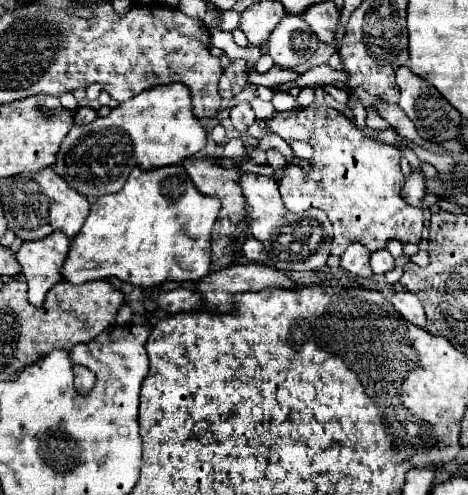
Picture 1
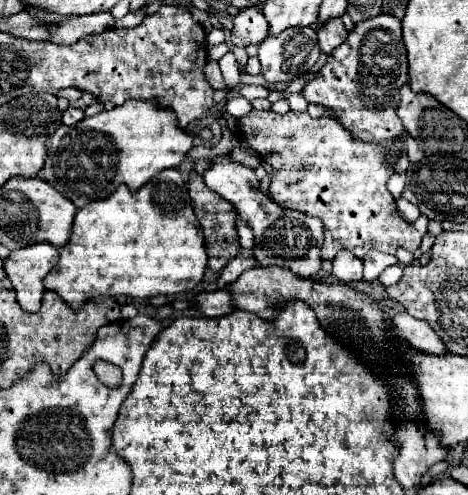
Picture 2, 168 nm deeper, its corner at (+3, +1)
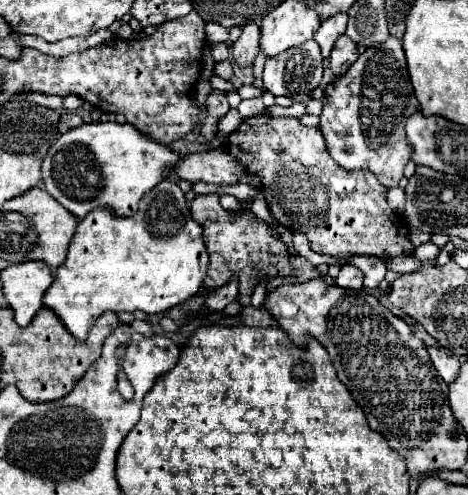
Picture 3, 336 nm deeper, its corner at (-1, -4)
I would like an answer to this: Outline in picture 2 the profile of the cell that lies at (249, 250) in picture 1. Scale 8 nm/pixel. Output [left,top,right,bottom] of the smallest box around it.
[216,250,256,288]

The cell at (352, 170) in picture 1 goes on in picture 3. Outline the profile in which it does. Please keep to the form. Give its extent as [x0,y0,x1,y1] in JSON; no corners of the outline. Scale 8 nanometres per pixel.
[226,113,414,261]

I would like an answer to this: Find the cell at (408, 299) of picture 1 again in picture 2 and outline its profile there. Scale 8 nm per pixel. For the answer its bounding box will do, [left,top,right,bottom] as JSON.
[394,312,446,354]

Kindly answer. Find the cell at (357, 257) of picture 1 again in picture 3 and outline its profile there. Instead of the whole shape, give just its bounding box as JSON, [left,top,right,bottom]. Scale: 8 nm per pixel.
[336,265,362,289]

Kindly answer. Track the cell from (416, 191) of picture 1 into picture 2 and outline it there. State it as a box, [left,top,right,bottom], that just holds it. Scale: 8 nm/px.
[396,200,420,222]

